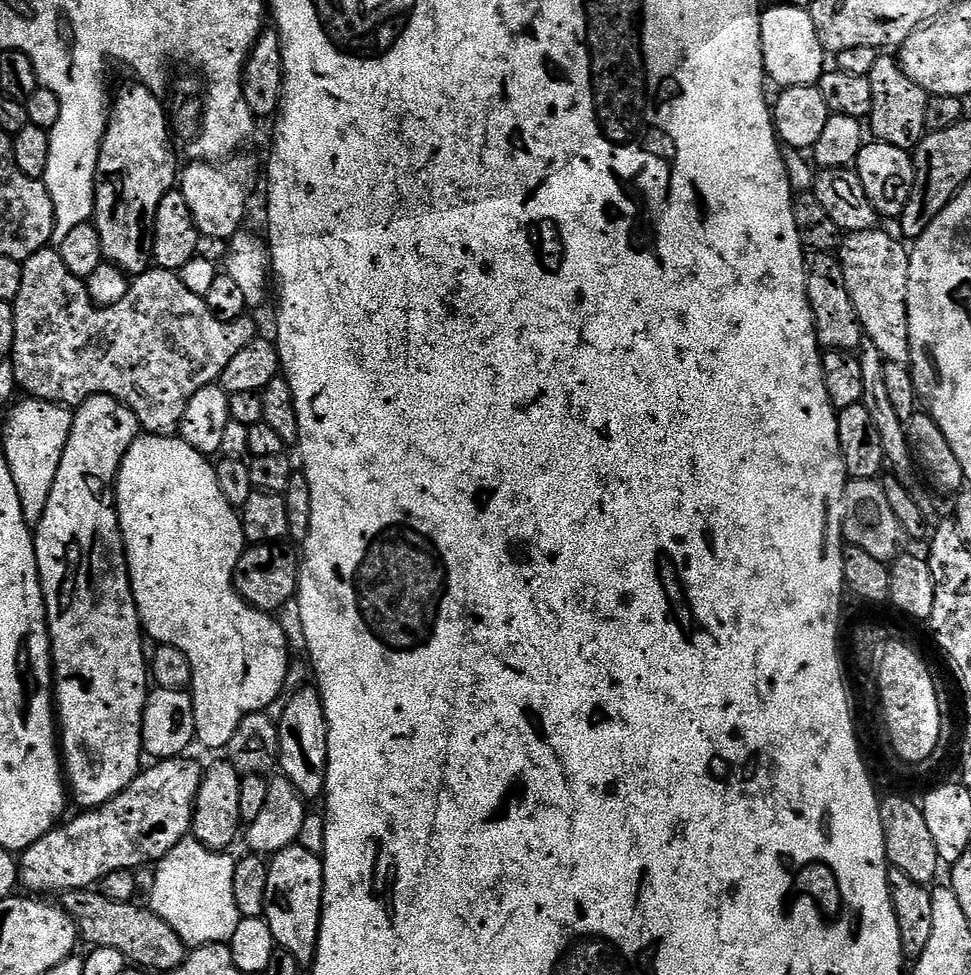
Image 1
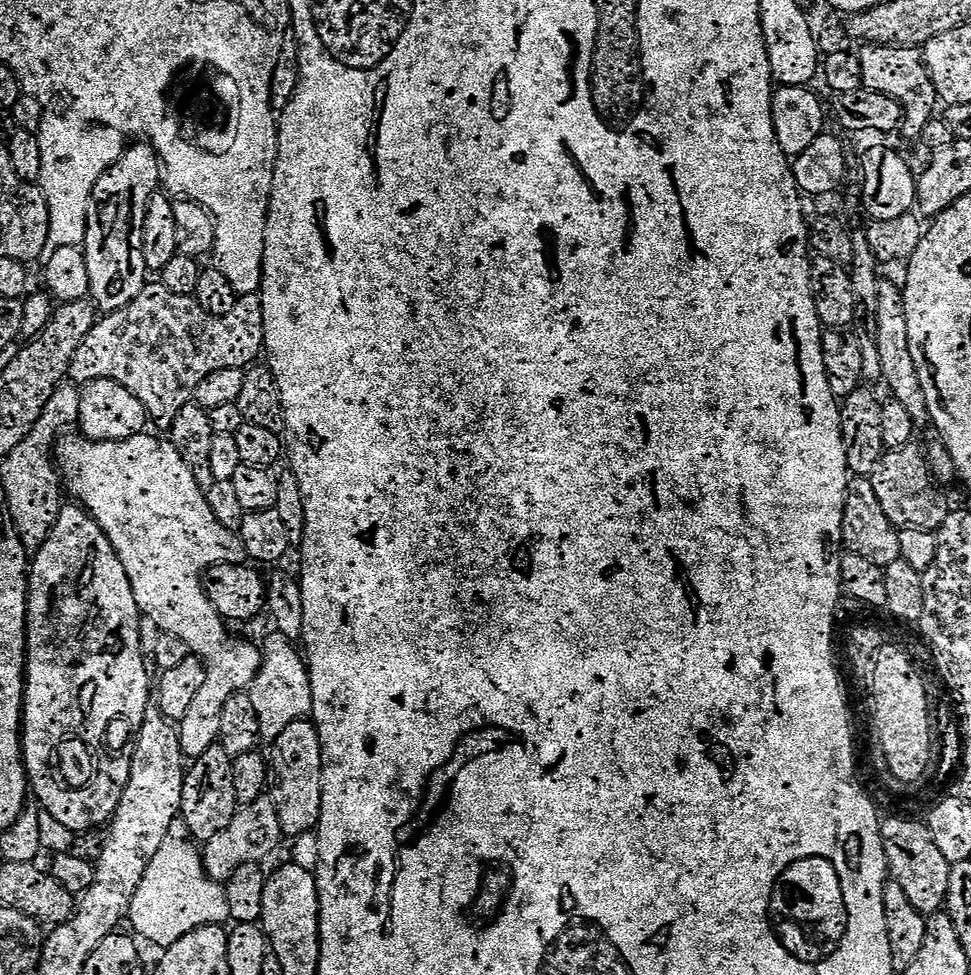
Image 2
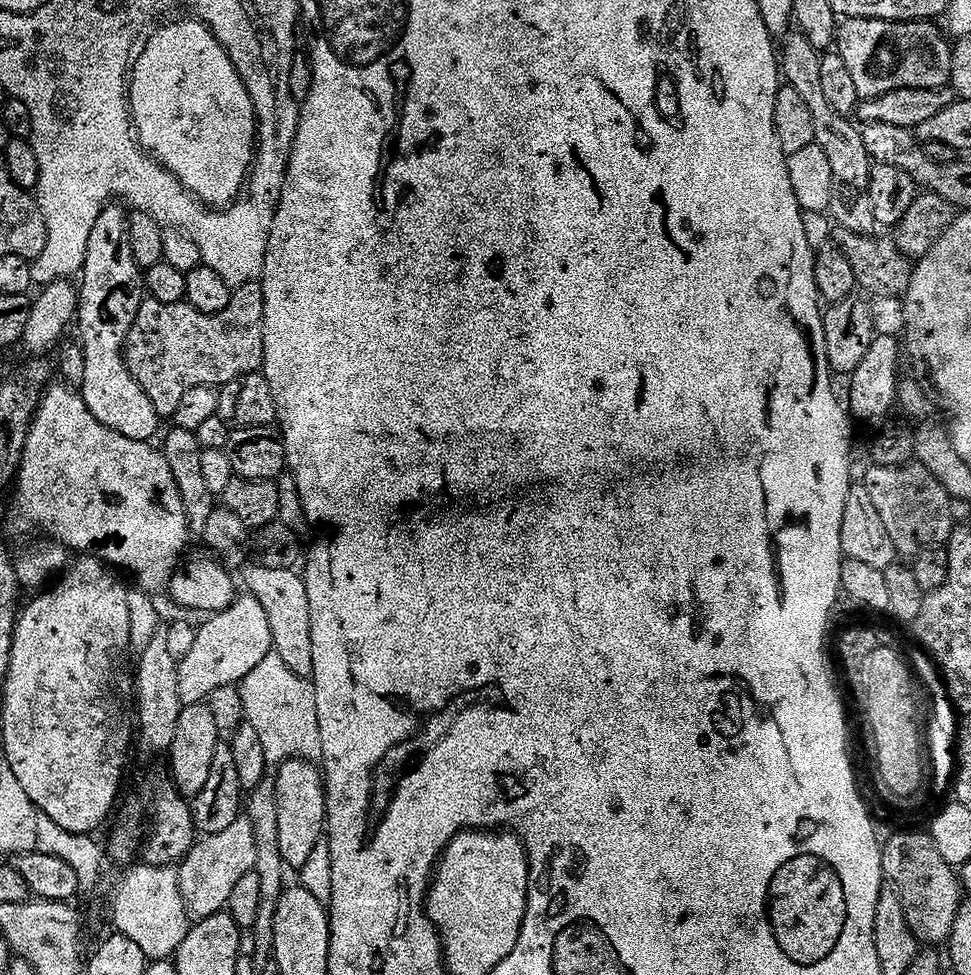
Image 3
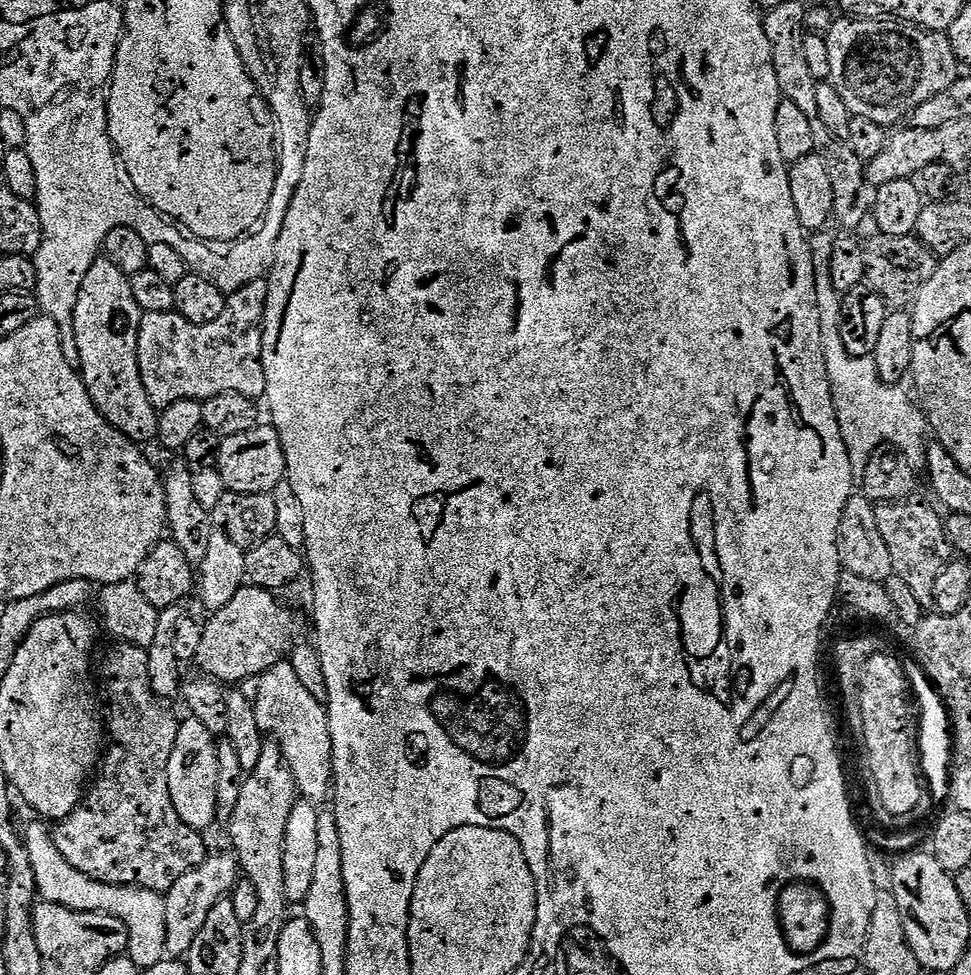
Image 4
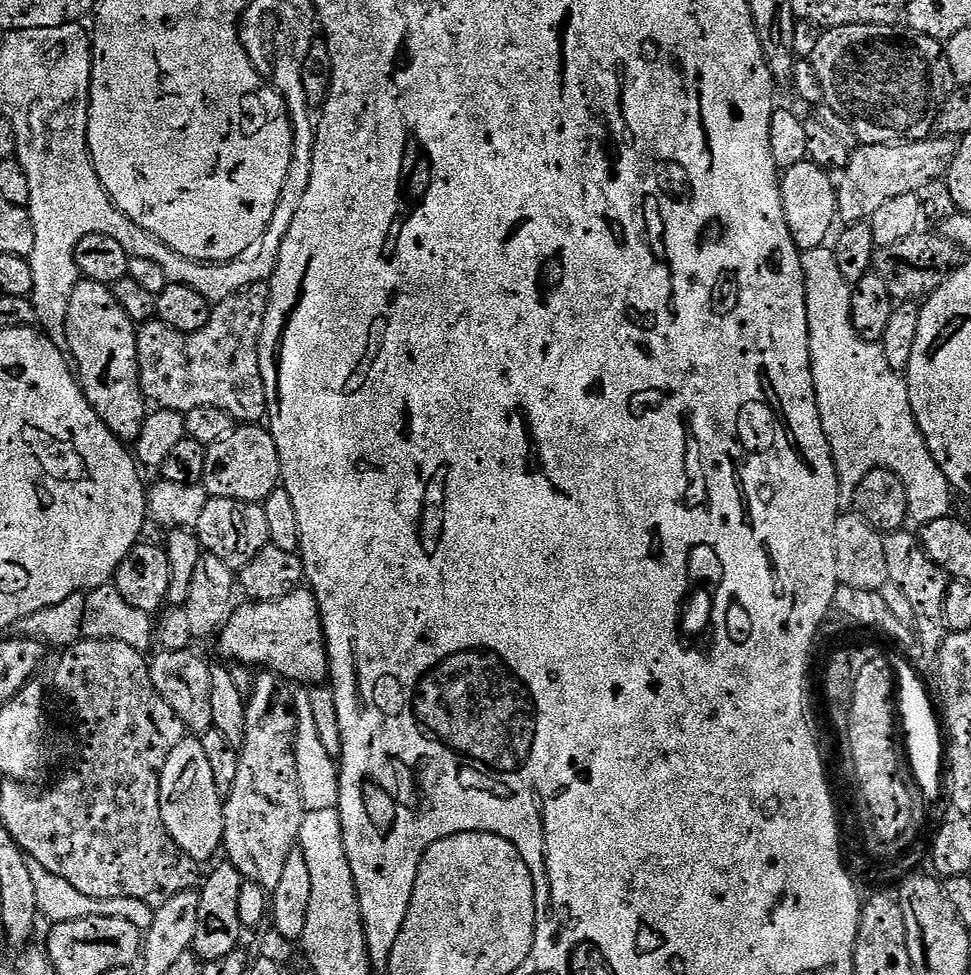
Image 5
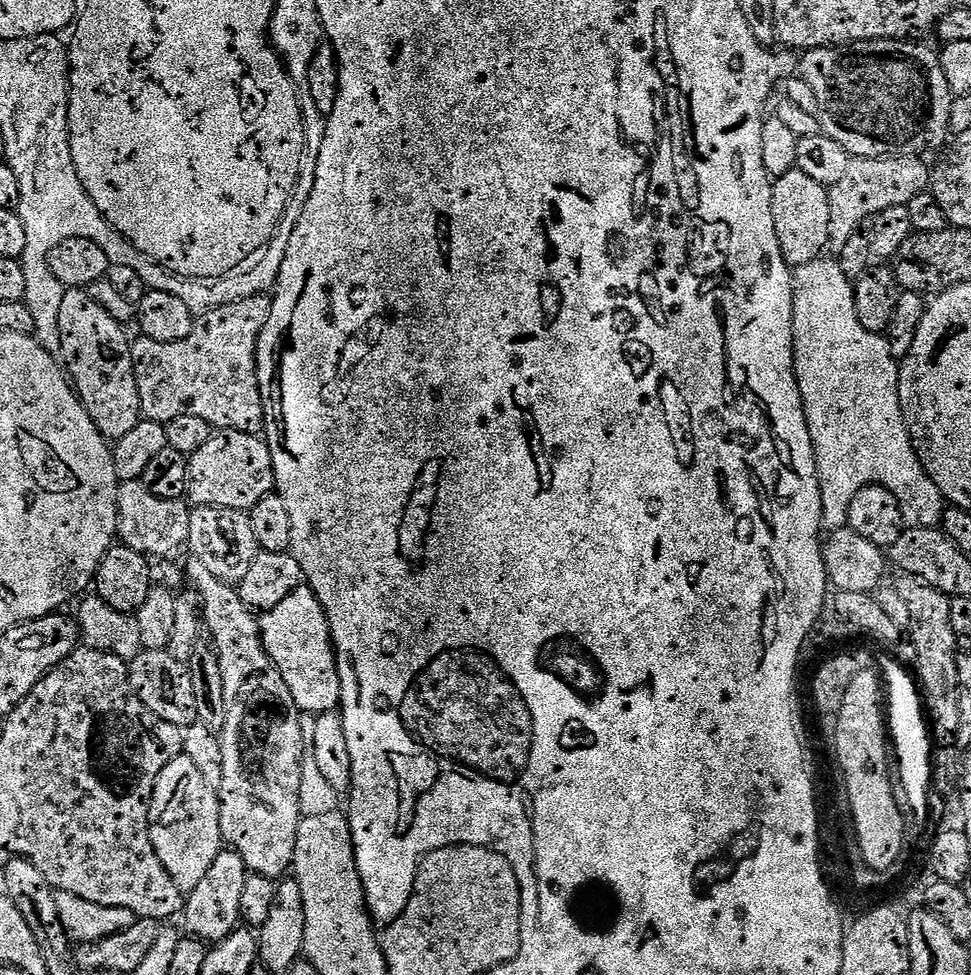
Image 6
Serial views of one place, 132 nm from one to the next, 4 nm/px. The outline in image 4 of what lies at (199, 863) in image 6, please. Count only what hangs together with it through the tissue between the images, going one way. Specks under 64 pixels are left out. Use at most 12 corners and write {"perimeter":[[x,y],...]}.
{"perimeter":[[180,720],[170,802],[191,828],[217,823],[218,740]]}

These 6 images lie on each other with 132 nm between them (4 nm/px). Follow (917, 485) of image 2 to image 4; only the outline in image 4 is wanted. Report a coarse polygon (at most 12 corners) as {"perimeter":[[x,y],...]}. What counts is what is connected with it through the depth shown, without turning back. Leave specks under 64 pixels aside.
{"perimeter":[[916,499],[876,504],[892,575],[928,610],[953,559],[945,517]]}

